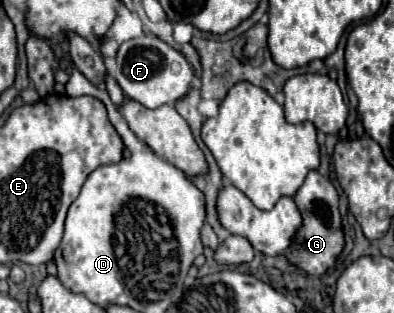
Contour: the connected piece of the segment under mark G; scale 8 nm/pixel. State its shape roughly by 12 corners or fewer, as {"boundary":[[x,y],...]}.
{"boundary":[[312,170],[286,258],[320,276],[342,250],[336,188]]}

